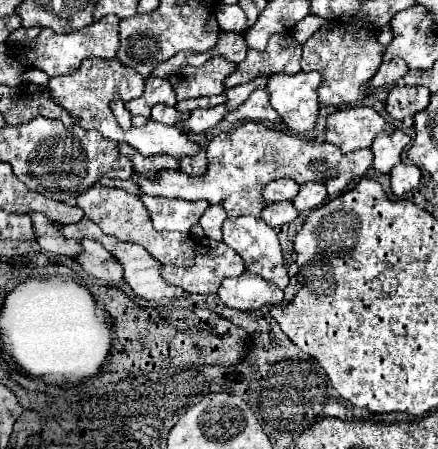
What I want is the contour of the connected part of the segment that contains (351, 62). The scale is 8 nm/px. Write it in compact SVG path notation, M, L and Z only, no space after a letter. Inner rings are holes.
M332 22L328 28L318 30L306 44L302 44L302 70L304 72L320 72L324 82L318 88L320 102L326 106L340 106L340 104L354 104L362 100L366 94L362 92L362 86L374 78L376 70L382 64L382 56L386 48L376 40L376 34L348 26L346 28L340 22Z

